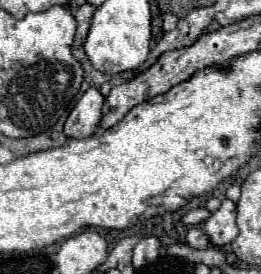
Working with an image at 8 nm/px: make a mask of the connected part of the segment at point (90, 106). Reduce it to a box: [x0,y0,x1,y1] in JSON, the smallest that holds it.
[63,88,103,138]

